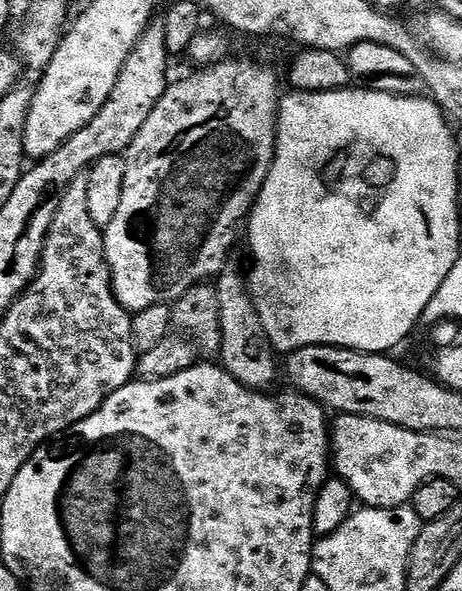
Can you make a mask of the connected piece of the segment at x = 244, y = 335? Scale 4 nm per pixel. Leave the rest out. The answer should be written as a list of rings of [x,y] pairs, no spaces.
[[[228,262],[213,283],[217,290],[217,310],[221,310],[221,346],[217,356],[222,368],[247,388],[270,389],[275,375],[278,372],[280,375],[281,368],[275,365],[277,353],[271,347],[269,334],[265,334],[265,326],[261,326],[261,314],[257,314],[257,306],[253,306],[249,280],[244,269],[242,272],[235,262]]]

